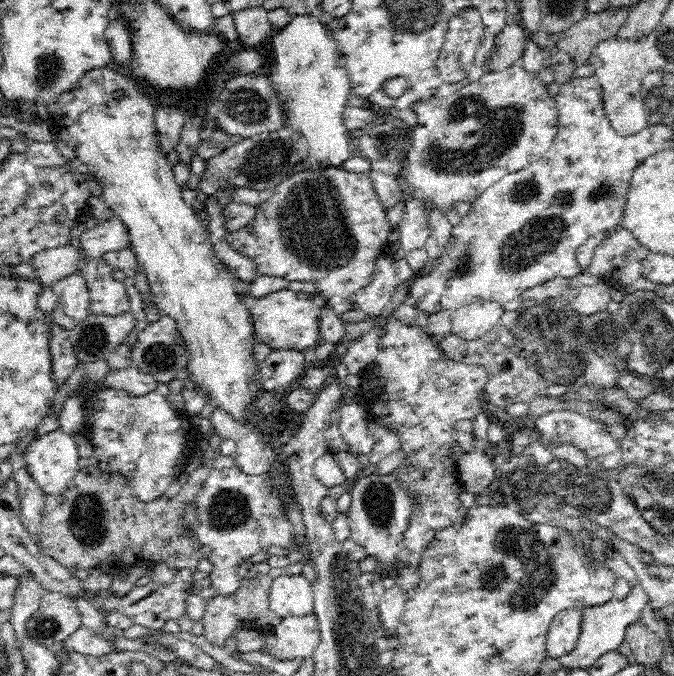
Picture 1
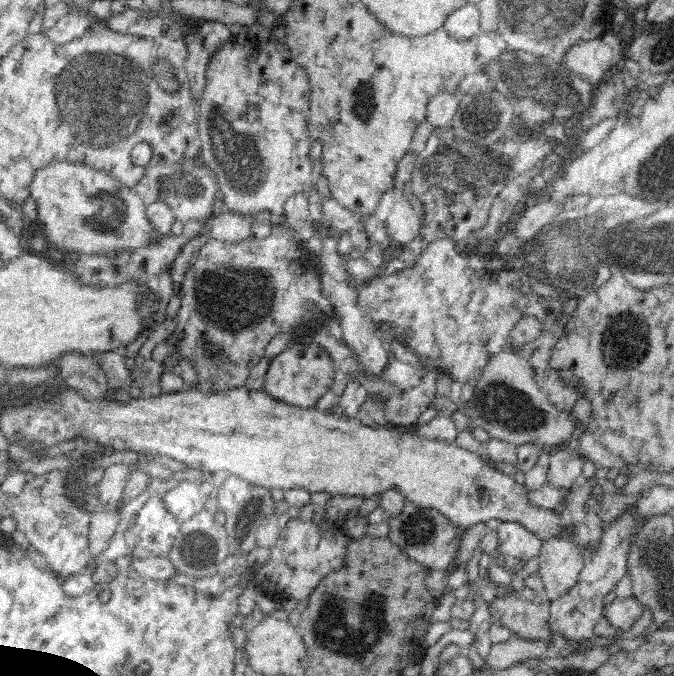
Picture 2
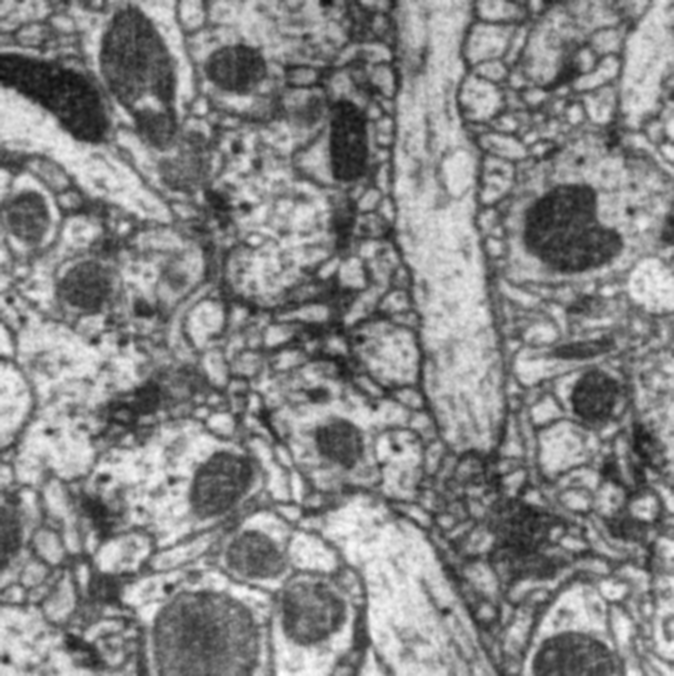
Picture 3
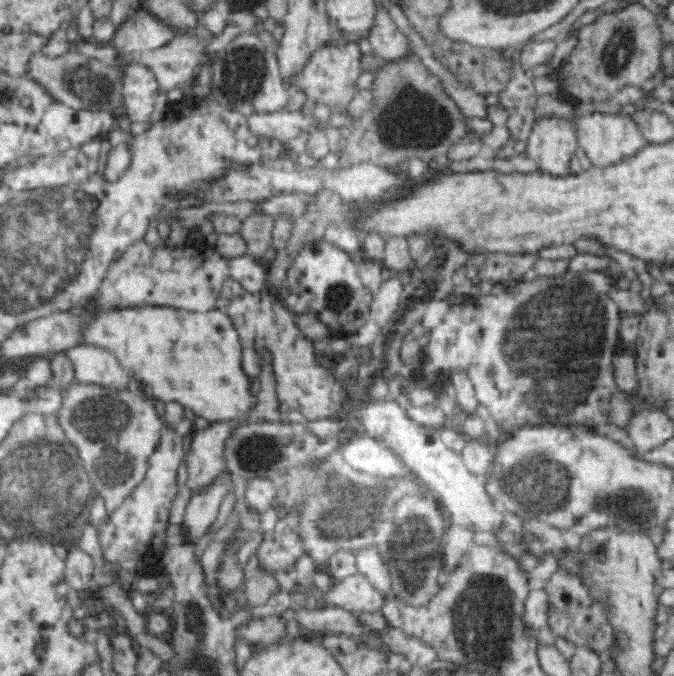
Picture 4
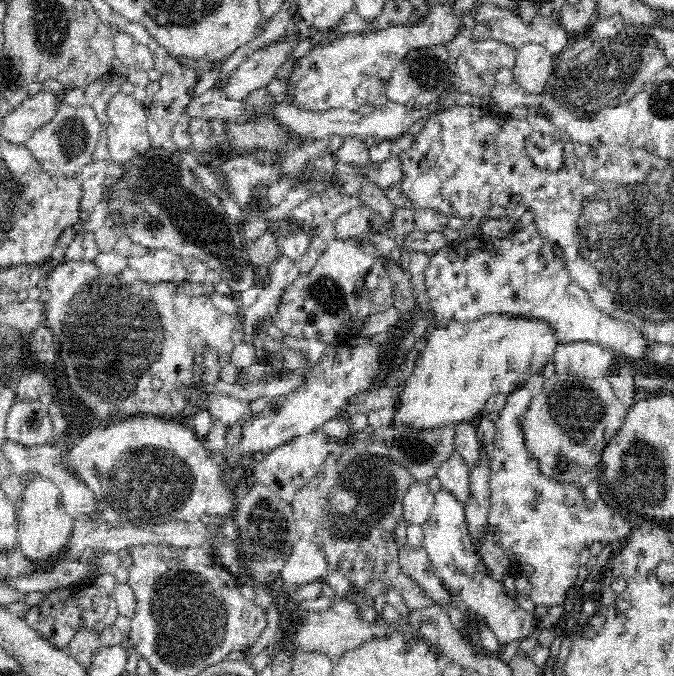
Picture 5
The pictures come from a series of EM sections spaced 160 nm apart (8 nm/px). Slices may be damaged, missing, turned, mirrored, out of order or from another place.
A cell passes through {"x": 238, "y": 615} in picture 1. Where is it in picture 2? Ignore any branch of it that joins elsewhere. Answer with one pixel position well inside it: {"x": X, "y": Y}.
{"x": 528, "y": 621}

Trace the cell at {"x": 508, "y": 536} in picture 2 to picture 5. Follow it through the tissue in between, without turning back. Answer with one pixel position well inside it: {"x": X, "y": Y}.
{"x": 128, "y": 131}

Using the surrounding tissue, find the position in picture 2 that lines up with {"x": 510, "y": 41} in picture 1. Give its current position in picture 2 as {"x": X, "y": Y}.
{"x": 189, "y": 28}

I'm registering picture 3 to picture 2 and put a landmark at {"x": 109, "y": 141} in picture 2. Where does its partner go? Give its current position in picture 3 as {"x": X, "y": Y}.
{"x": 236, "y": 621}

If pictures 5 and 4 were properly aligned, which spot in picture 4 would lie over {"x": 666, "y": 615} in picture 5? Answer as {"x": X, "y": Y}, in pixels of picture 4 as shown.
{"x": 7, "y": 615}

